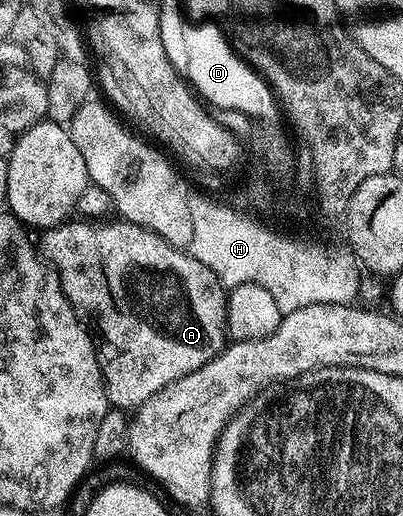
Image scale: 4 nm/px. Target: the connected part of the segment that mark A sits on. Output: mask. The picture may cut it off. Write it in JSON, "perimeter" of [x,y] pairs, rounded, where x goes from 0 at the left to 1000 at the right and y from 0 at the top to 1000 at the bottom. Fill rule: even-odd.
{"perimeter":[[[174,426],[154,430],[149,438],[129,438],[122,446],[109,448],[99,455],[97,484],[114,510],[151,533],[151,556],[176,589],[176,597],[191,607],[194,616],[211,626],[236,657],[241,696],[246,698],[251,727],[261,738],[261,766],[273,789],[320,798],[352,787],[367,771],[385,767],[385,760],[395,760],[414,744],[464,729],[479,717],[519,707],[521,698],[558,676],[563,669],[563,641],[558,638],[563,562],[546,541],[538,539],[533,527],[514,514],[499,512],[494,504],[479,500],[457,483],[429,477],[414,463],[400,461],[365,442],[335,436],[333,430],[261,426],[243,434],[231,426],[191,428],[201,430]]]}

